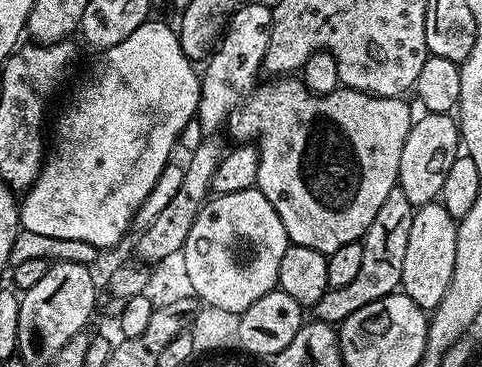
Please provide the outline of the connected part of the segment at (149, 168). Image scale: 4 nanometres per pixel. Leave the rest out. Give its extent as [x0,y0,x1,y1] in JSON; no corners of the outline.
[20,17,202,249]

